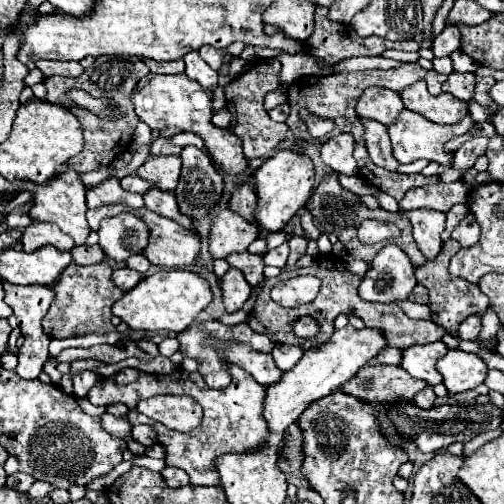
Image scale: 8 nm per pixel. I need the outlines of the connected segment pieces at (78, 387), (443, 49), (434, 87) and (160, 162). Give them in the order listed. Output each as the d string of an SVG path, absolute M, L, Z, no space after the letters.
M82 371L82 373L72 373L72 381L74 381L74 395L84 397L88 395L88 391L98 383L100 375L96 371Z
M448 25L444 27L444 31L434 39L432 51L434 57L448 57L452 51L456 51L460 47L460 31L456 25Z
M428 71L428 73L426 73L426 85L428 85L428 91L430 91L432 95L442 93L440 87L442 87L444 81L446 81L446 75L440 75L440 73L436 73L436 71Z
M148 157L136 173L162 191L174 191L180 177L180 157Z

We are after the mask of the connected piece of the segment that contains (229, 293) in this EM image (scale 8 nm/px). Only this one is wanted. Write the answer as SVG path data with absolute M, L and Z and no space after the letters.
M230 267L224 277L220 277L220 287L222 287L222 301L228 313L242 309L252 291L248 281L242 277L242 271L234 267Z

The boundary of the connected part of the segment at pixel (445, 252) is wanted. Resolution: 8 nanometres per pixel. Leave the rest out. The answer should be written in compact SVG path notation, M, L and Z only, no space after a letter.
M450 239L442 245L442 251L440 255L428 263L428 265L422 265L416 269L416 279L420 285L424 285L428 291L430 291L430 307L434 311L434 323L442 325L448 333L456 333L458 325L468 317L468 315L474 315L474 313L484 313L488 309L488 297L478 289L478 285L474 283L468 283L466 279L454 279L448 275L448 263L450 259L458 253L460 249L460 243L456 239Z

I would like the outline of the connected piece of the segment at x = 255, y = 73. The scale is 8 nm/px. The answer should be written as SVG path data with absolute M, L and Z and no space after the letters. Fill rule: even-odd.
M254 59L250 63L248 71L244 71L242 75L238 75L232 83L228 83L224 87L226 107L232 113L230 127L242 139L244 155L248 159L258 159L258 157L270 155L278 147L278 143L286 139L288 125L272 121L270 115L264 109L264 97L266 97L266 93L280 88L280 83L278 83L278 69L280 67L281 63L278 63L276 59ZM270 63L274 63L274 65L270 65ZM266 79L270 79L270 81L266 81Z

